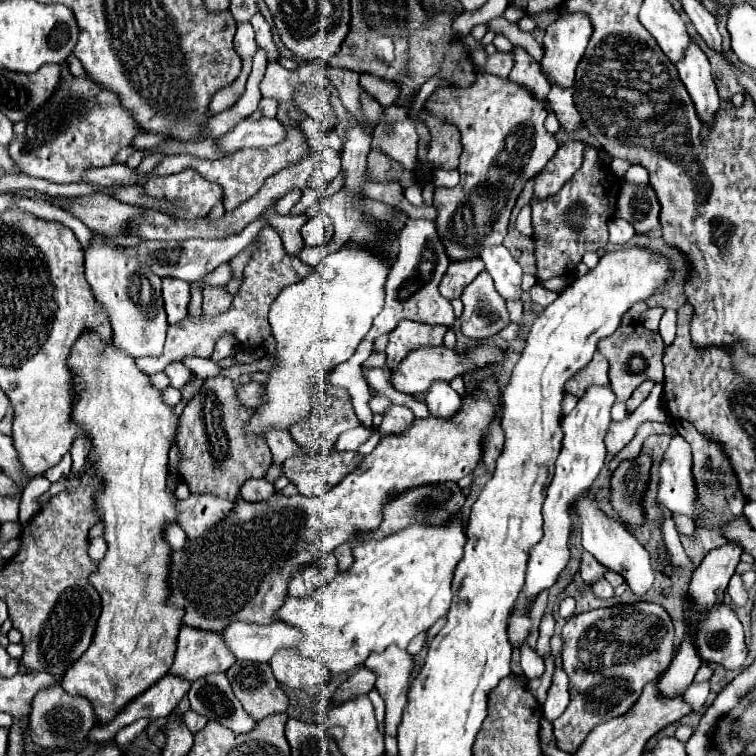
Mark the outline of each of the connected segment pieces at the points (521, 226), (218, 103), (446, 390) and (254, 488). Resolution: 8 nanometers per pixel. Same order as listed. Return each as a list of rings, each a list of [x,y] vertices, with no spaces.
[[[526,205],[526,207],[520,211],[518,219],[516,219],[516,229],[518,229],[522,235],[526,235],[526,237],[532,237],[532,235],[534,235],[532,215],[530,215],[530,213],[532,213],[532,211],[530,211],[530,205]]]
[[[246,61],[246,65],[242,67],[240,77],[238,77],[230,87],[224,87],[224,89],[220,89],[220,91],[214,95],[214,99],[212,99],[212,103],[210,103],[210,113],[212,113],[212,115],[216,115],[216,113],[220,113],[220,111],[224,111],[224,109],[228,109],[228,107],[232,107],[232,105],[242,97],[246,79],[248,79],[248,75],[250,75],[250,69],[252,69],[252,63]]]
[[[434,383],[426,397],[426,405],[428,405],[428,411],[432,417],[450,419],[462,407],[462,399],[450,387],[450,383]]]
[[[250,479],[240,487],[240,499],[244,501],[264,501],[272,493],[274,493],[274,487],[266,479]]]

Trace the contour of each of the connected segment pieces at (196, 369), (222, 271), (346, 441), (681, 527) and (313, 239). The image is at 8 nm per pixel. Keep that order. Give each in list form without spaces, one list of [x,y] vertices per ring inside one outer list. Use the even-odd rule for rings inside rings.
[[[184,357],[182,363],[196,375],[196,377],[202,377],[202,379],[208,379],[208,377],[216,377],[222,369],[212,361],[212,359],[200,359],[200,357]]]
[[[224,263],[224,265],[218,267],[210,277],[204,277],[204,279],[200,279],[200,281],[196,281],[196,283],[190,283],[190,287],[200,287],[200,289],[204,289],[204,287],[218,287],[218,285],[228,283],[230,277],[232,277],[232,275],[230,275],[230,265]]]
[[[356,427],[356,429],[350,429],[346,433],[340,435],[340,439],[336,441],[336,449],[334,451],[356,451],[364,441],[368,441],[368,437],[372,435],[370,429],[364,429],[364,427]]]
[[[672,515],[672,519],[676,521],[676,529],[684,535],[692,535],[692,529],[694,529],[694,521],[686,515]]]
[[[316,213],[302,225],[304,247],[322,247],[330,243],[332,235],[334,235],[334,229],[330,227],[330,219],[326,219],[326,215],[322,213]]]

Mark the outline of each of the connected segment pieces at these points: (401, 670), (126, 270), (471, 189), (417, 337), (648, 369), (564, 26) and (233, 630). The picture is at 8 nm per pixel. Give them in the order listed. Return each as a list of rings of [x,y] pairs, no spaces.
[[[390,645],[384,649],[384,653],[372,653],[364,663],[378,675],[376,689],[386,703],[386,735],[392,737],[396,737],[396,727],[400,725],[402,711],[406,707],[408,681],[414,665],[412,659],[414,657],[408,655],[404,649]]]
[[[94,235],[90,249],[86,249],[86,279],[92,287],[94,297],[104,307],[112,331],[114,347],[128,353],[130,357],[158,357],[164,349],[166,337],[166,311],[162,299],[162,281],[156,275],[150,275],[136,259],[130,259],[122,253],[120,247],[100,243],[102,235]]]
[[[480,73],[476,83],[468,89],[450,87],[450,89],[438,89],[432,93],[432,97],[426,101],[426,109],[432,115],[440,115],[440,119],[446,119],[454,125],[458,125],[462,133],[464,143],[464,159],[460,159],[460,183],[454,189],[436,189],[434,195],[434,207],[438,211],[436,227],[440,231],[440,239],[446,247],[446,253],[452,261],[458,259],[472,259],[478,257],[478,253],[484,247],[500,245],[506,237],[506,227],[510,219],[510,211],[524,189],[526,181],[536,177],[548,159],[556,153],[558,143],[556,139],[546,131],[546,105],[524,85],[518,85],[510,79],[502,79],[498,75],[484,75]]]
[[[410,321],[398,323],[398,327],[390,333],[390,343],[386,347],[386,355],[388,355],[386,369],[396,371],[400,361],[404,361],[408,353],[418,347],[442,345],[446,329],[448,327],[438,327],[438,325],[430,327],[424,323],[410,323]]]
[[[628,323],[620,325],[614,335],[602,339],[598,343],[598,351],[608,359],[610,363],[610,387],[616,395],[616,401],[630,399],[632,391],[644,383],[646,379],[652,379],[656,383],[664,381],[664,367],[662,367],[662,337],[660,333],[652,333],[640,323]]]
[[[562,11],[558,19],[548,25],[544,35],[544,59],[542,59],[542,73],[550,83],[558,83],[560,87],[572,87],[574,85],[574,71],[586,51],[588,39],[592,35],[592,21],[586,13],[570,13]]]
[[[274,621],[268,625],[252,625],[252,623],[232,623],[222,631],[226,645],[232,649],[236,659],[250,659],[268,663],[274,651],[282,647],[296,647],[302,641],[302,631],[296,627]]]

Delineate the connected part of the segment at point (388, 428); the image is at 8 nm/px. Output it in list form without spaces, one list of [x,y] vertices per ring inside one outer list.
[[[392,405],[390,411],[384,415],[382,425],[378,427],[380,437],[388,437],[388,435],[400,435],[404,431],[408,431],[414,423],[414,415],[408,407],[404,405]]]

